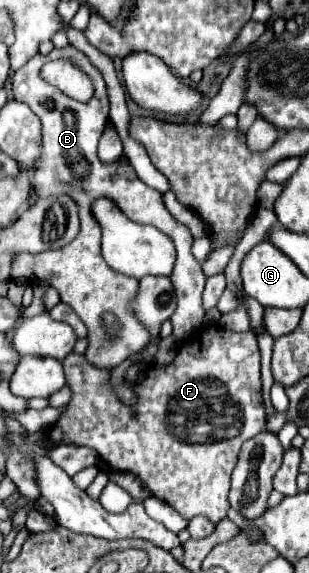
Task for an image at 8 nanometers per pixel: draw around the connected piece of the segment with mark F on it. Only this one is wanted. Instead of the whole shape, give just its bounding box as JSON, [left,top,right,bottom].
[45,324,265,522]

